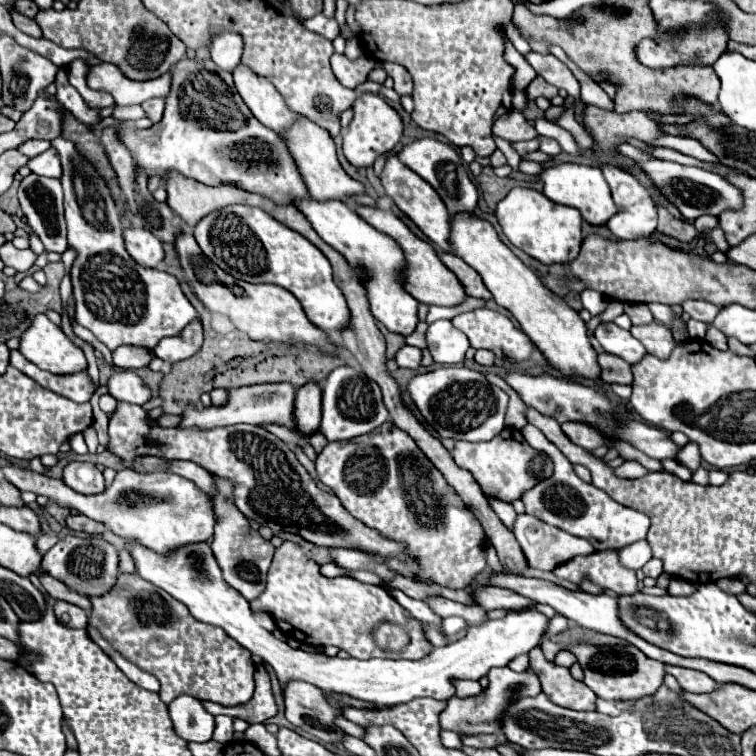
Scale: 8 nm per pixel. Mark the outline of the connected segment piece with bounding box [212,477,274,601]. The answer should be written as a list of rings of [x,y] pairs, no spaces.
[[[218,477],[214,479],[218,481],[218,499],[216,499],[218,521],[216,521],[216,531],[212,539],[212,553],[222,569],[224,581],[230,587],[234,587],[246,601],[254,601],[266,589],[266,575],[268,575],[268,567],[274,557],[274,547],[270,541],[262,539],[260,533],[254,533],[250,529],[248,519],[238,511],[238,507],[234,507],[230,483]]]

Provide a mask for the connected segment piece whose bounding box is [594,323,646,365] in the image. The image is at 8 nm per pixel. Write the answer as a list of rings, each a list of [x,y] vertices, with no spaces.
[[[602,323],[594,331],[594,337],[604,347],[606,353],[622,357],[630,365],[638,363],[646,355],[644,345],[638,339],[634,339],[630,331],[624,331],[618,325],[614,325],[614,323]]]

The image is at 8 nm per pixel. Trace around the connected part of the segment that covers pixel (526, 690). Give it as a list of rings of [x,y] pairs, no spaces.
[[[508,667],[490,669],[490,685],[476,697],[470,699],[448,699],[446,709],[440,713],[440,727],[448,731],[456,731],[458,735],[480,735],[480,733],[498,733],[500,731],[500,715],[508,705],[508,699],[514,697],[532,697],[540,691],[540,679],[532,671],[516,673]]]

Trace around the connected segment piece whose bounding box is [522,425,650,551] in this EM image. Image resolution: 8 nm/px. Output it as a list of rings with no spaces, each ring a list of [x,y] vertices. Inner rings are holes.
[[[526,425],[522,429],[522,435],[531,447],[537,451],[545,452],[555,462],[552,479],[544,479],[542,483],[538,483],[538,487],[530,489],[522,497],[522,503],[526,505],[526,513],[538,517],[540,521],[544,521],[548,525],[554,525],[554,527],[566,531],[570,535],[576,535],[576,537],[582,537],[582,539],[594,539],[590,543],[598,551],[602,551],[602,549],[616,549],[618,551],[618,549],[646,537],[648,527],[650,527],[650,519],[644,513],[622,507],[620,503],[614,503],[614,499],[610,499],[598,487],[584,483],[574,473],[572,463],[564,457],[563,453],[553,443],[544,439],[544,435],[536,427]],[[546,487],[548,487],[548,509],[546,509]]]

